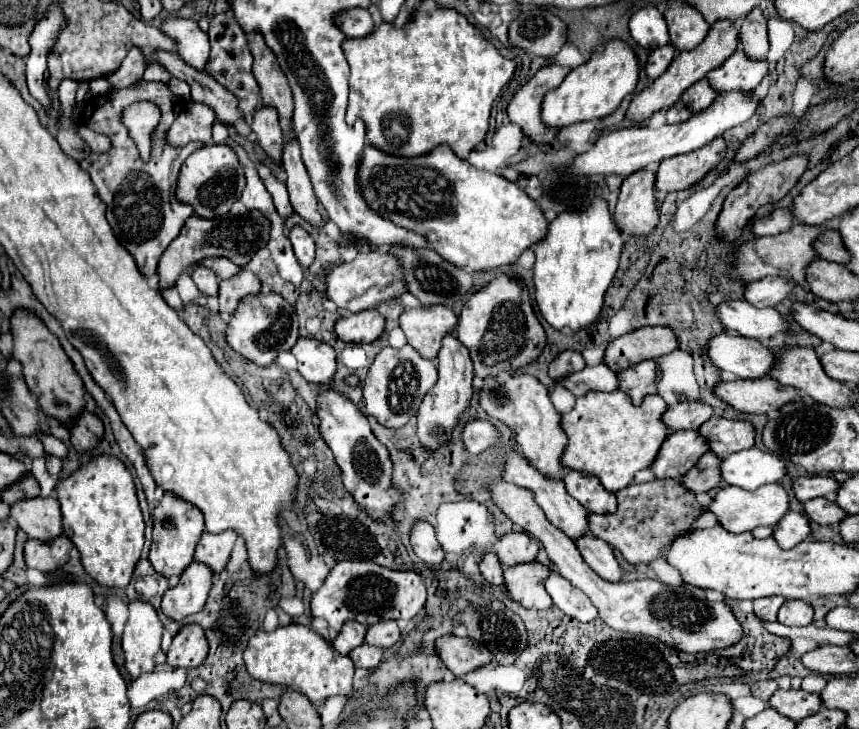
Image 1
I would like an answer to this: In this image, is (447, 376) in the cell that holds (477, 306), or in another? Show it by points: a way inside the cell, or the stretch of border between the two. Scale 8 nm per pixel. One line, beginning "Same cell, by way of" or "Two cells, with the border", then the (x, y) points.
Two cells, with the border (455, 334), (458, 341), (470, 352), (473, 374), (475, 376)

